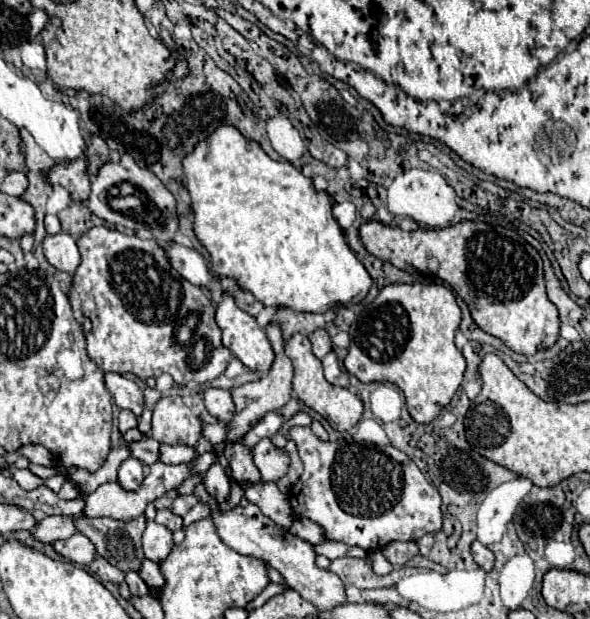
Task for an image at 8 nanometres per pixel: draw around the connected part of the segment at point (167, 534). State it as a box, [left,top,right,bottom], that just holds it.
[143,521,173,563]

